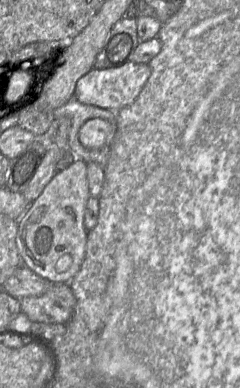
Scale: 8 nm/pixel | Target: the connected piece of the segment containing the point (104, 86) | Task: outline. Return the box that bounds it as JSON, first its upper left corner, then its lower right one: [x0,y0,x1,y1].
[74,62,151,111]

